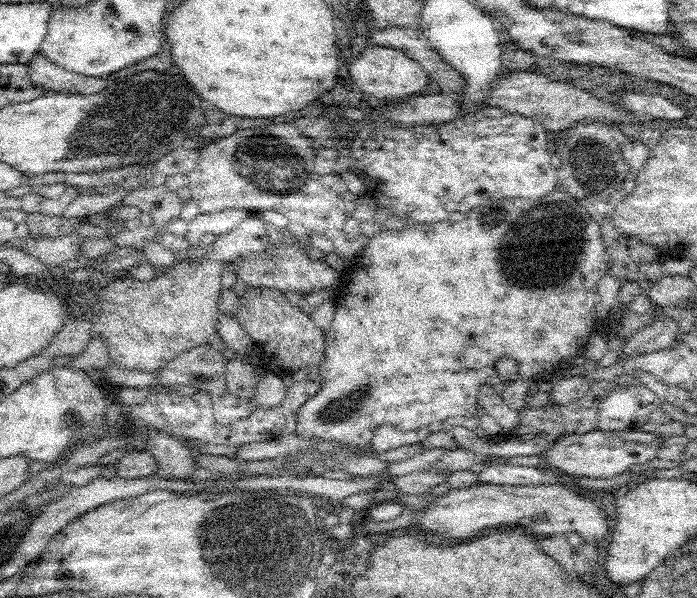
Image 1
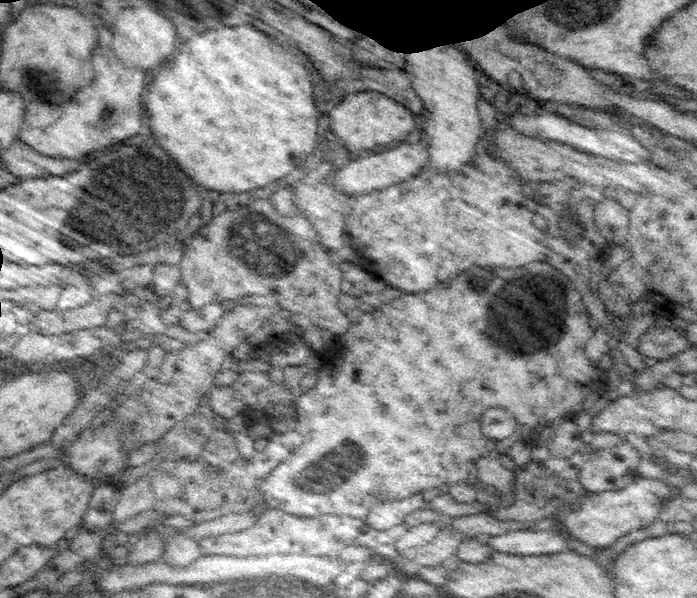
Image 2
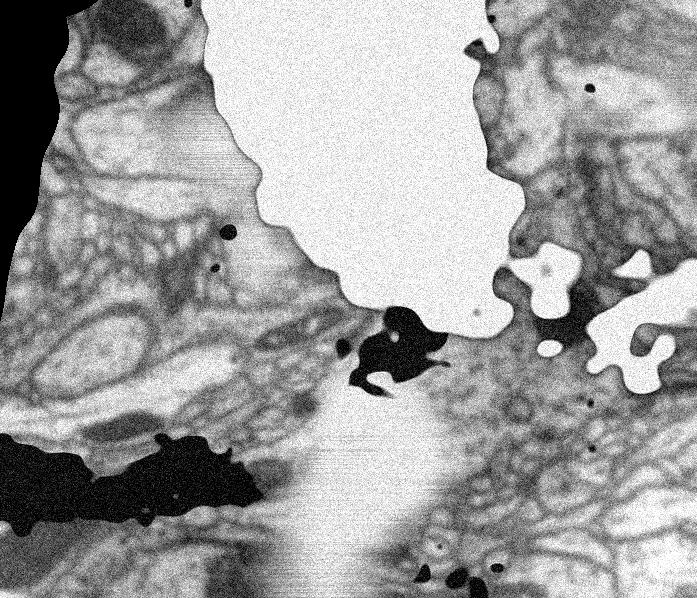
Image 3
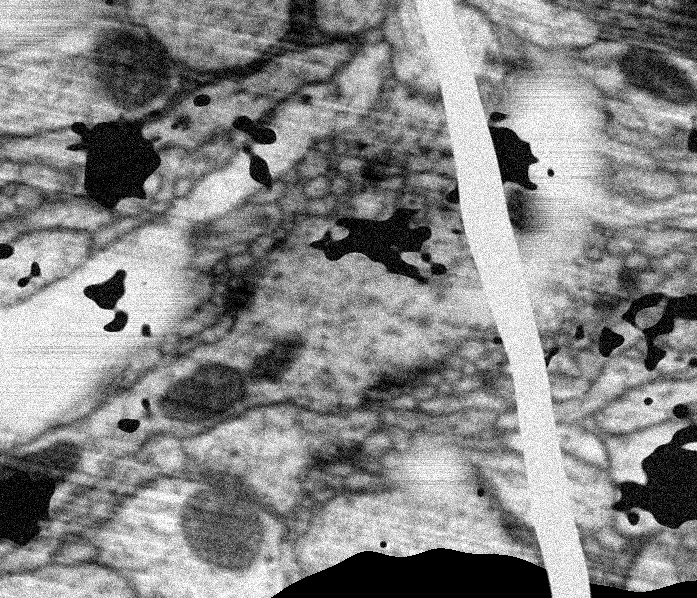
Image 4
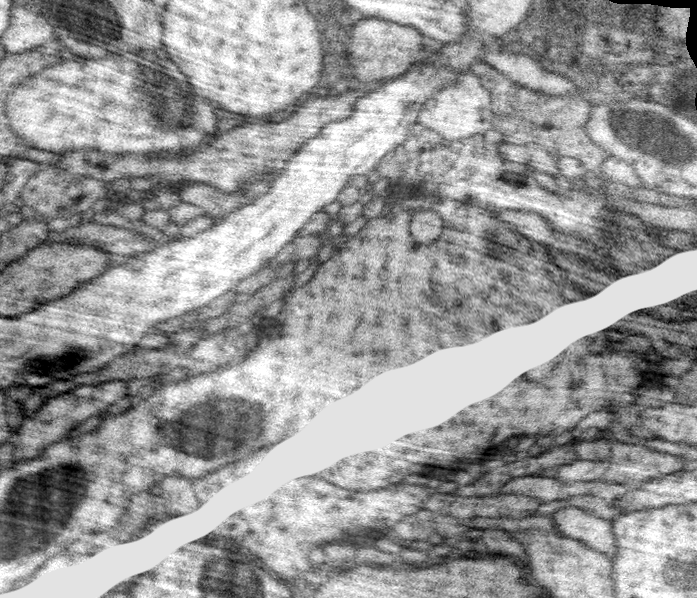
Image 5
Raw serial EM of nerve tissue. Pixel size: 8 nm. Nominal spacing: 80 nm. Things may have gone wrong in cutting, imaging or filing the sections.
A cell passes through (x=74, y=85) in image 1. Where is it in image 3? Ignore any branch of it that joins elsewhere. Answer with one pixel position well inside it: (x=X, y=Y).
(x=74, y=86)

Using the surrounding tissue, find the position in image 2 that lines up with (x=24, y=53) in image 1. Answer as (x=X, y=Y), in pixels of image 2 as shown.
(x=6, y=139)

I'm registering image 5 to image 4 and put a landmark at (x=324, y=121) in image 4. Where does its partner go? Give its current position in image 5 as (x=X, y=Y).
(x=351, y=155)

